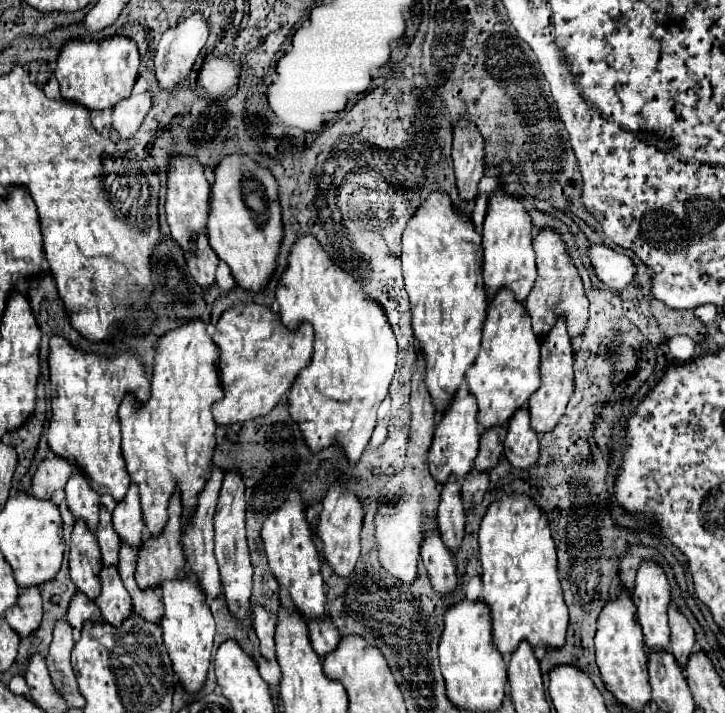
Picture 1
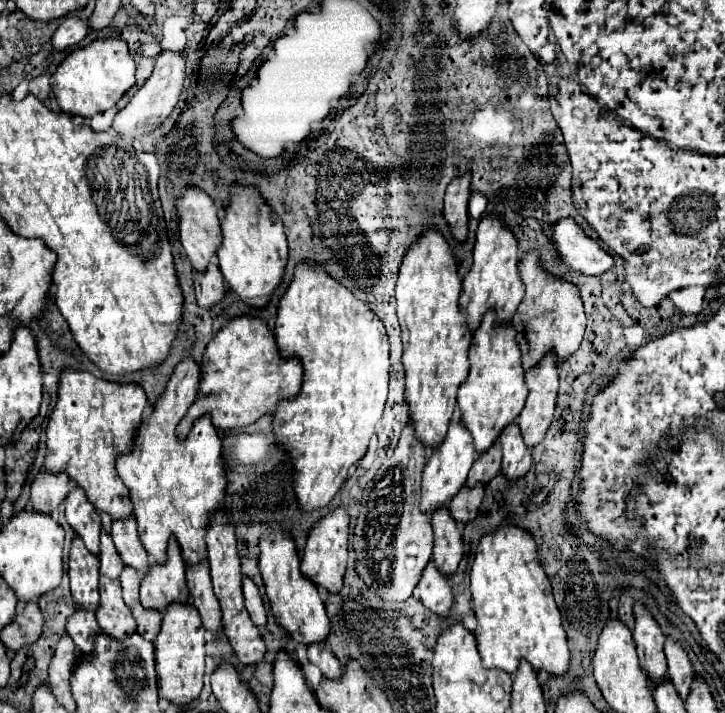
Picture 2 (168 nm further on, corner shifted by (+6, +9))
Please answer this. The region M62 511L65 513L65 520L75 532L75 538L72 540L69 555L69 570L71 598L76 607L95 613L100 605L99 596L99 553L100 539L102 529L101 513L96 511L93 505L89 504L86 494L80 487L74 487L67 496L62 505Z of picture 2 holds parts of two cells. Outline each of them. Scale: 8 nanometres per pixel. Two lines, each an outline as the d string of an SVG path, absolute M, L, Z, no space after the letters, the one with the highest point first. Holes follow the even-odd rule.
M74 487L62 505L65 520L73 528L75 535L81 538L93 557L100 553L102 529L101 513L89 504L86 494L80 487Z
M78 535L71 547L68 570L71 598L76 607L95 613L100 605L99 558L93 557Z

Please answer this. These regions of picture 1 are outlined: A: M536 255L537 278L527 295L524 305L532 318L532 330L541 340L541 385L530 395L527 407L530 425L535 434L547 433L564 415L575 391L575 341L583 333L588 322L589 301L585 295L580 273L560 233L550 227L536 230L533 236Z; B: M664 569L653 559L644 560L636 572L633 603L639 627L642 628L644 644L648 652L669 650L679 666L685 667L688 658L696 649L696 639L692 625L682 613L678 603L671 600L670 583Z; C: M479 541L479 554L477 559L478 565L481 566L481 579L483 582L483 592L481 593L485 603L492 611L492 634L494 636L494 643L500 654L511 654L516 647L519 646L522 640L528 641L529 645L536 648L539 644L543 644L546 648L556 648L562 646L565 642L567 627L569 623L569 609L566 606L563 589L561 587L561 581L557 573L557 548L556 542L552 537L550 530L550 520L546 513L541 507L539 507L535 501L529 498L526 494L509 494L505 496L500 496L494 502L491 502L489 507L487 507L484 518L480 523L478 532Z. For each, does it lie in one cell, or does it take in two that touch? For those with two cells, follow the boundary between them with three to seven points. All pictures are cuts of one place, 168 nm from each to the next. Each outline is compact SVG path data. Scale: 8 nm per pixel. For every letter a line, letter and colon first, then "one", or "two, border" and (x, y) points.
A: two, border (574, 339), (567, 332), (565, 319), (561, 315), (549, 328), (542, 341)
B: two, border (671, 600), (666, 610), (670, 630), (669, 649)
C: one

